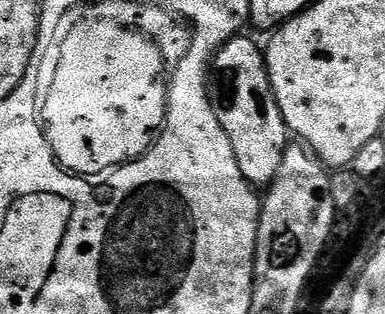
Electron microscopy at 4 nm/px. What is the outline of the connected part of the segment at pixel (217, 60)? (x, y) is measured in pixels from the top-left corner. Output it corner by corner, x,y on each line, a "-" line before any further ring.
249,35
233,37
215,53
208,74
208,92
212,111
220,127
224,127
228,143
232,143
240,175
244,175
252,187
268,187
276,179
280,163
284,163
288,130
272,91
266,70
266,54
263,49
256,47

